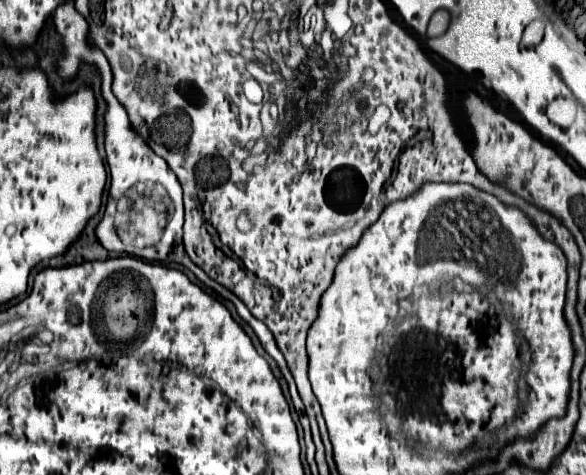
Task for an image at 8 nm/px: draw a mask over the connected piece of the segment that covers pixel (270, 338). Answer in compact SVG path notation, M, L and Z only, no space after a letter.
M234 297L234 299L230 299L234 305L236 305L236 309L238 309L238 315L254 329L254 333L258 335L258 339L260 339L260 343L262 343L262 347L266 349L266 353L278 363L278 367L280 367L280 371L282 371L282 375L284 375L284 379L288 381L288 387L290 387L290 395L292 395L292 403L294 403L294 407L296 409L304 409L304 405L302 405L302 401L300 401L300 397L298 397L298 391L296 391L296 385L294 385L294 379L292 379L292 375L290 375L290 371L288 371L288 367L286 367L286 361L284 361L284 355L280 353L280 349L278 349L278 345L276 345L276 339L274 339L274 335L272 335L272 331L262 323L262 321L258 321L248 309L246 309L246 305L238 299L238 297Z

